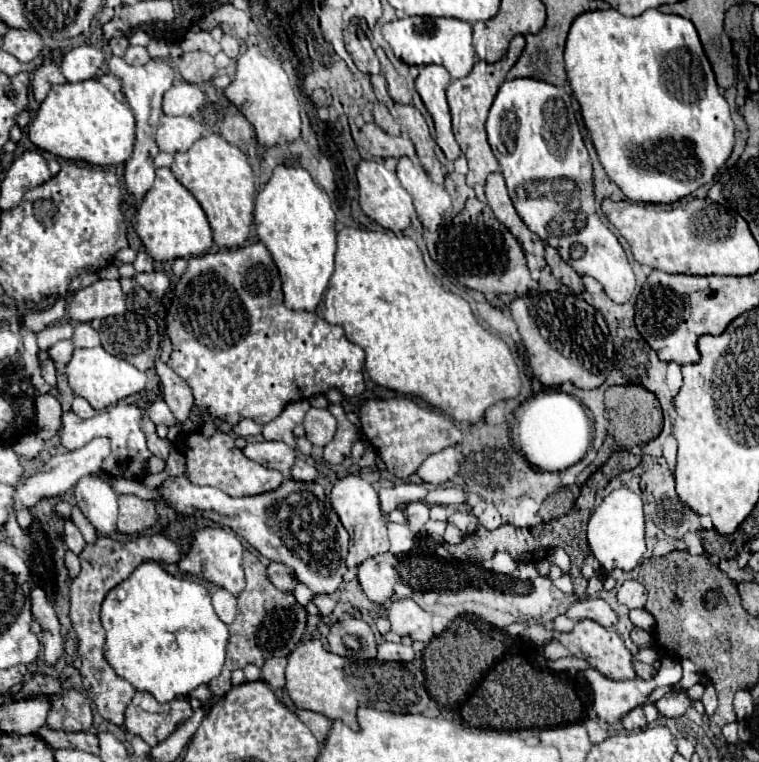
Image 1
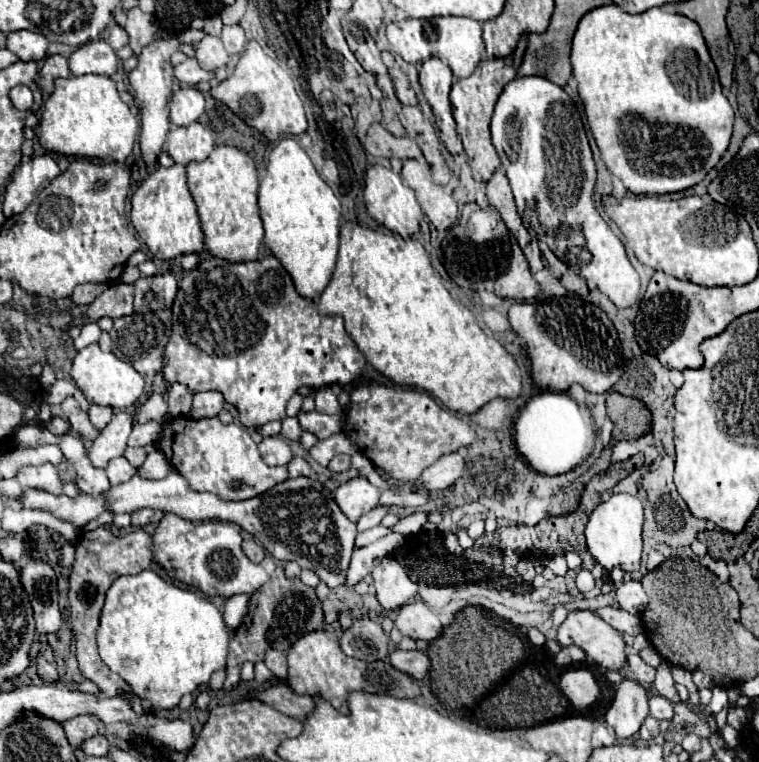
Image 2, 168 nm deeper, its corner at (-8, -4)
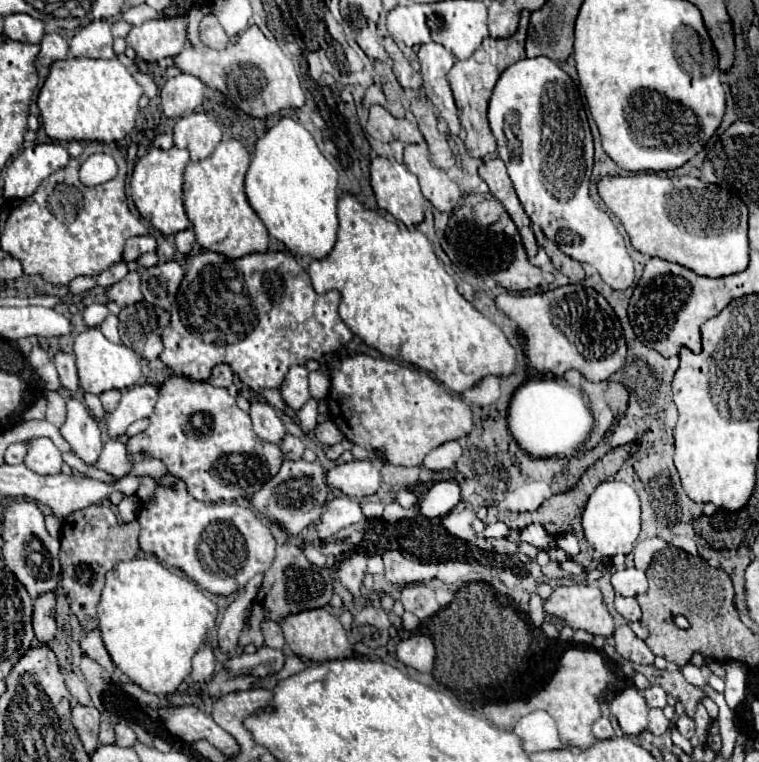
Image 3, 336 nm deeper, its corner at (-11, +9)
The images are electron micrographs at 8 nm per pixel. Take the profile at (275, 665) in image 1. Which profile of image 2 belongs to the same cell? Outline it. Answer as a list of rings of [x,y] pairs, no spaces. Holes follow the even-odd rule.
[[[269,650],[265,654],[265,666],[273,672],[275,678],[279,678],[281,682],[287,680],[287,656],[285,652],[279,650]]]

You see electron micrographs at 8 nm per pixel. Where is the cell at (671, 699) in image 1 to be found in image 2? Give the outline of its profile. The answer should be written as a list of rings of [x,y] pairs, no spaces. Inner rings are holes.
[[[653,696],[649,702],[649,714],[657,720],[671,720],[673,718],[673,706],[669,700],[661,696]]]

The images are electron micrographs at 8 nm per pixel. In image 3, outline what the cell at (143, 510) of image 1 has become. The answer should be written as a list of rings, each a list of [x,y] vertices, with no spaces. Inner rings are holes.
[[[144,475],[144,477],[142,477],[142,483],[140,483],[138,491],[136,491],[136,497],[138,497],[140,501],[148,501],[148,499],[154,495],[154,487],[156,487],[156,481],[154,481],[150,475]]]

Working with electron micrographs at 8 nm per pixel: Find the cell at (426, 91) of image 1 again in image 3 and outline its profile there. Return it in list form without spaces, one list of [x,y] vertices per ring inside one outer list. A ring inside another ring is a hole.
[[[430,41],[420,47],[418,59],[420,59],[420,67],[422,67],[420,73],[424,79],[426,97],[438,109],[440,117],[448,123],[450,137],[456,139],[460,133],[460,121],[458,121],[458,109],[454,105],[452,91],[450,91],[450,83],[446,79],[456,57],[450,51],[446,51],[442,45]]]

